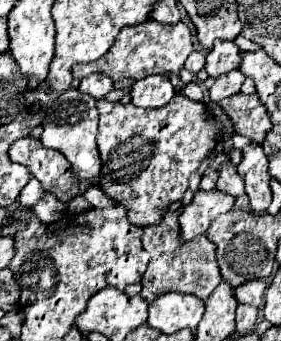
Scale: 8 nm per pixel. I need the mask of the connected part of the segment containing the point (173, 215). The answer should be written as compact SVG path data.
M170 210L160 224L156 224L154 228L144 228L142 244L150 254L150 262L148 262L148 270L142 276L140 296L144 296L144 300L148 302L154 302L160 294L166 294L166 292L194 294L206 300L212 294L212 290L222 282L220 268L216 262L215 245L205 234L189 241L188 244L182 244L178 238L178 232L180 232L178 216L180 216L180 210L176 212Z

